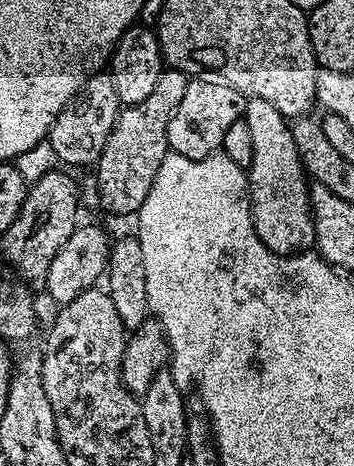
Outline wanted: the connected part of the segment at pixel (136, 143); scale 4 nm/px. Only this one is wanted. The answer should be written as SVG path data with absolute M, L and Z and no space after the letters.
M165 68L161 72L161 80L157 80L153 88L153 96L141 100L141 104L120 109L119 118L115 121L113 132L109 132L109 140L97 163L100 207L103 210L107 209L111 214L134 215L141 204L145 204L145 196L149 196L149 188L153 188L157 168L161 168L161 160L165 160L169 153L169 120L177 104L181 104L181 96L185 96L188 81L185 72Z

